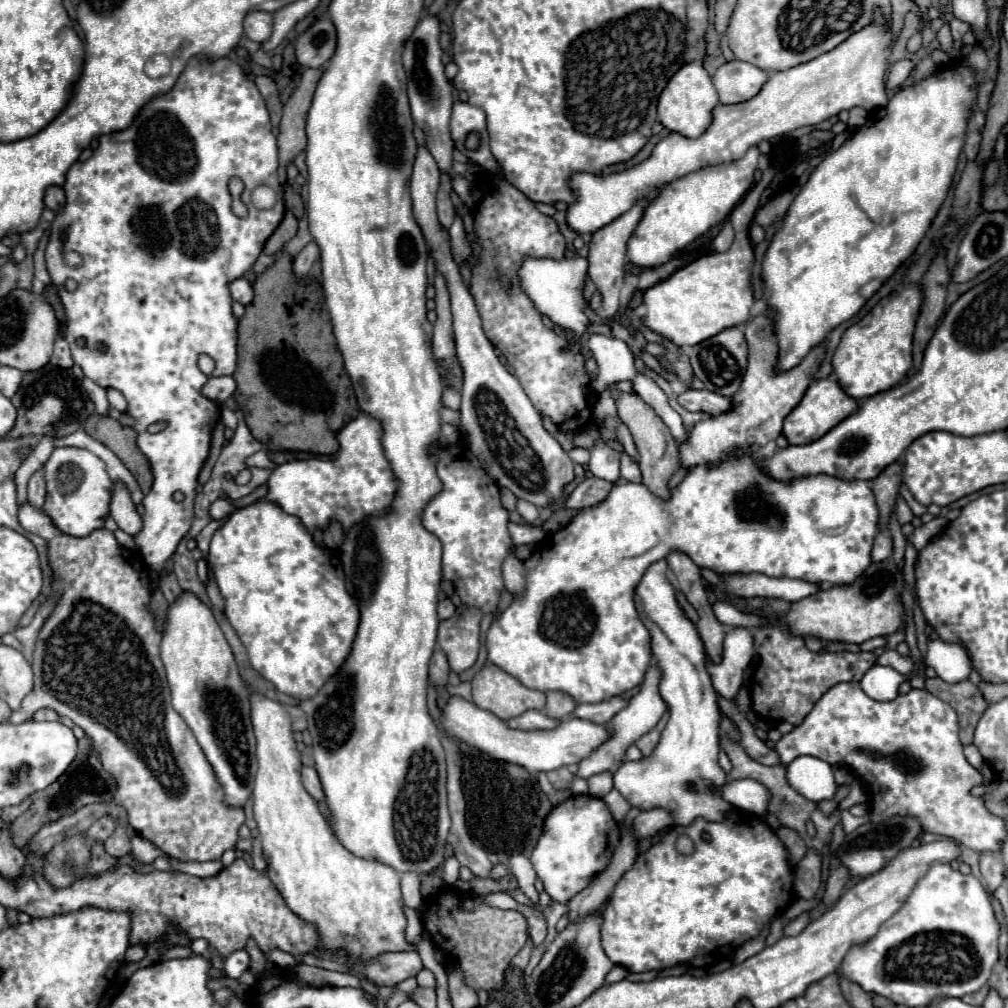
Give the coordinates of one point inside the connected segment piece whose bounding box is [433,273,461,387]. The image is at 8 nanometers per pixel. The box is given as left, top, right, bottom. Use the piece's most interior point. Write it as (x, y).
(443, 345)

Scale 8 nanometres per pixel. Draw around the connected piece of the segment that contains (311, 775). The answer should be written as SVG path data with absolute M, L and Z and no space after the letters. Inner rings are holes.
M303 767L301 769L301 775L303 775L303 785L305 789L309 791L309 795L315 799L315 801L325 801L325 793L321 789L321 781L317 777L317 771L315 767Z

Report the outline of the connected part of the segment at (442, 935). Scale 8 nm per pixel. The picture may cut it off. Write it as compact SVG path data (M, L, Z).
M443 891L429 897L425 903L423 921L425 929L431 933L433 943L443 951L445 963L457 961L467 985L475 991L491 991L501 987L505 969L529 939L527 921L519 911L501 911L479 903L475 911L465 913L459 905L459 895L455 891Z

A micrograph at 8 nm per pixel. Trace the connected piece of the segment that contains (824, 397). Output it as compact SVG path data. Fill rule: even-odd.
M833 379L813 381L805 391L801 403L785 417L783 421L783 435L789 445L807 445L821 439L827 431L831 431L837 423L849 417L857 409L857 401L845 395L845 391Z

